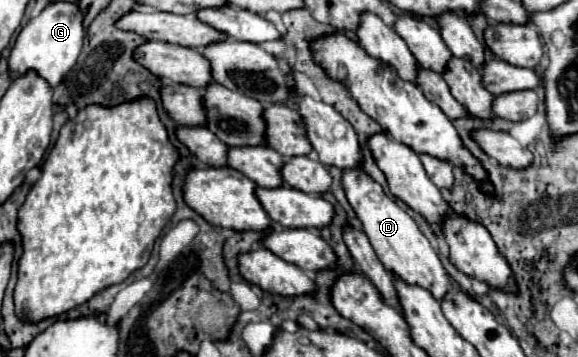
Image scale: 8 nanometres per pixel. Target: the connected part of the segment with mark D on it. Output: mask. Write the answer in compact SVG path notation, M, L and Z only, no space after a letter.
M345 170L343 186L345 186L345 194L347 194L353 210L357 212L359 220L363 222L365 234L367 234L373 250L377 252L377 258L387 268L387 272L391 272L395 278L403 280L405 284L413 284L413 286L421 286L421 288L429 290L441 302L445 298L445 292L449 292L449 288L453 288L453 280L449 278L437 252L431 248L429 240L421 234L421 230L417 228L413 218L407 212L403 212L383 192L383 188L375 180L371 180L363 170Z

